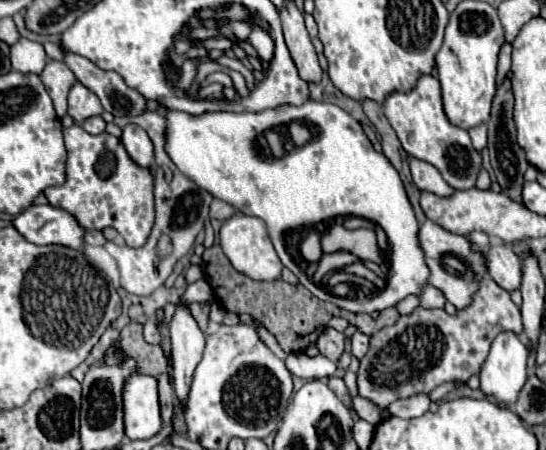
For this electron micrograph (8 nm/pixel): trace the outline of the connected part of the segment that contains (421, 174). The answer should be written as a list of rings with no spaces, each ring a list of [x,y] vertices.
[[[410,158],[410,170],[412,170],[414,184],[420,190],[432,192],[432,194],[438,194],[438,196],[444,196],[444,198],[450,198],[454,194],[452,188],[442,180],[442,176],[438,174],[438,170],[434,166],[430,166],[428,162]]]

